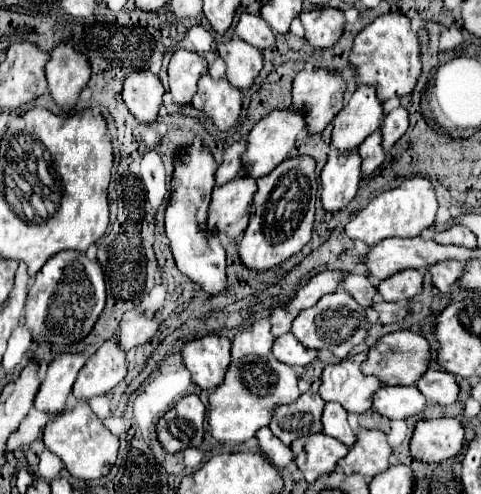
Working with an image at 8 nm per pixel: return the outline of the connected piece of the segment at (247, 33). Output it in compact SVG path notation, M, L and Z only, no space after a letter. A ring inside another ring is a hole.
M241 13L241 19L239 19L235 31L237 31L239 39L249 41L257 49L265 49L265 47L271 47L275 43L275 33L267 25L267 21L259 15Z

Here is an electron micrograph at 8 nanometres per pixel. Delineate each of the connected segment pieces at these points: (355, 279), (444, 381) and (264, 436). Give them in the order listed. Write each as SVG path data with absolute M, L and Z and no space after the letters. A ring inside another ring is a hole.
M347 275L347 277L343 277L341 289L345 293L349 293L363 307L371 307L373 305L373 297L377 293L375 287L371 285L371 281L365 275Z
M429 369L425 375L419 377L419 381L415 385L427 397L429 403L437 403L437 405L455 403L457 393L459 393L455 377L447 371Z
M263 427L257 431L257 441L259 441L259 451L277 467L285 467L289 461L293 461L293 453L287 445L283 445L269 427Z

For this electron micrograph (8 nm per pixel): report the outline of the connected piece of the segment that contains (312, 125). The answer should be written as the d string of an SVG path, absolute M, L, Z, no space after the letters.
M303 69L293 81L293 105L305 107L309 133L323 131L343 109L347 83L333 69Z

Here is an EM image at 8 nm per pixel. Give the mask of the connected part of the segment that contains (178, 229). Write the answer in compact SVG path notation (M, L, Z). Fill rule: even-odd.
M187 145L179 155L183 173L173 173L171 195L165 209L165 229L171 241L173 257L183 275L201 285L209 295L217 295L225 289L225 249L217 231L207 231L207 215L211 203L211 191L215 185L215 171L219 163L213 153L203 145Z

